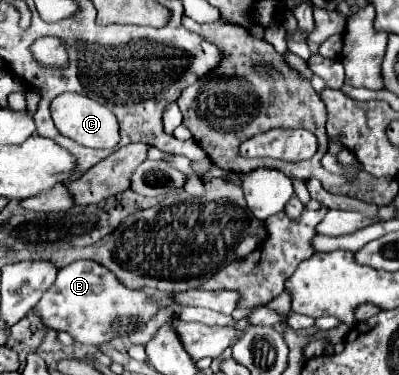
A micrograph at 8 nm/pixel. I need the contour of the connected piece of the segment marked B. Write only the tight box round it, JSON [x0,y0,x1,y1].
[33,260,161,346]

